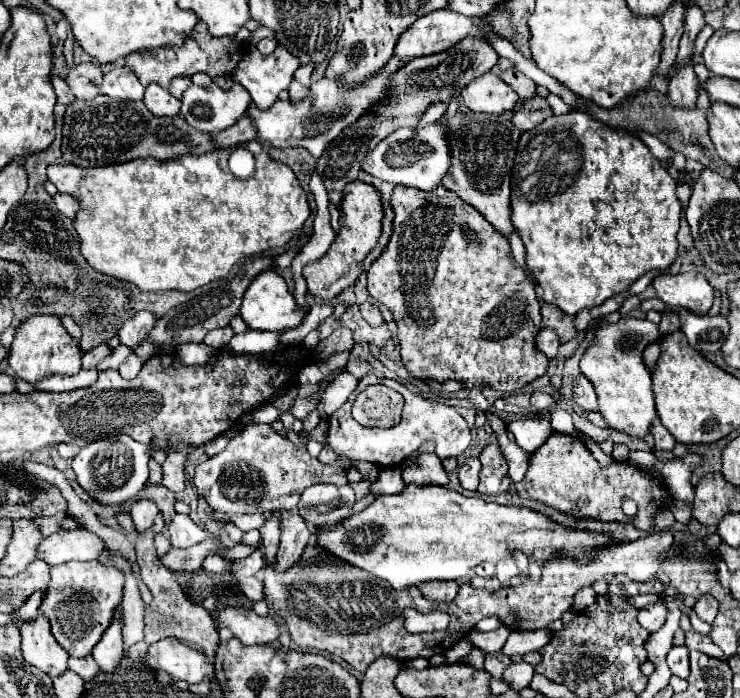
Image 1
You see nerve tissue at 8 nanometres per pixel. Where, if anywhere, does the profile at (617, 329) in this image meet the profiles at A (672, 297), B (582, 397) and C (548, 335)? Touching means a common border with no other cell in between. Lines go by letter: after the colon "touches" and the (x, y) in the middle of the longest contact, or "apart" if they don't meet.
A: apart
B: touches (593, 389)
C: apart

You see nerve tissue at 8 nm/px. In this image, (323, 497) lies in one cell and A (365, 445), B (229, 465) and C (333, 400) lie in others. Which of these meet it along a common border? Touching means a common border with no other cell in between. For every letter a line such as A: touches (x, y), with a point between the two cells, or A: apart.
A: apart
B: touches (315, 484)
C: apart

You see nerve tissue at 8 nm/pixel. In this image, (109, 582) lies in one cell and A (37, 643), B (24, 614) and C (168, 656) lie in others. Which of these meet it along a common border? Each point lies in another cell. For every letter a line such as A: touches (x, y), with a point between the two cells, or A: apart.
A: touches (53, 636)
B: touches (40, 603)
C: apart

